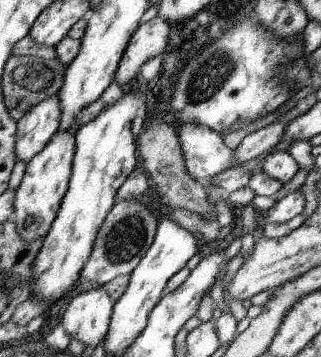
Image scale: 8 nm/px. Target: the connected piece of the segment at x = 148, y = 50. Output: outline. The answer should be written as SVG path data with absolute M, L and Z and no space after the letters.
M154 16L150 18L148 22L140 24L136 28L134 34L130 38L126 49L123 51L122 57L120 58L114 78L118 86L128 86L128 81L136 76L136 72L140 69L140 65L149 58L161 54L168 44L168 32L170 32L169 25L161 17Z

